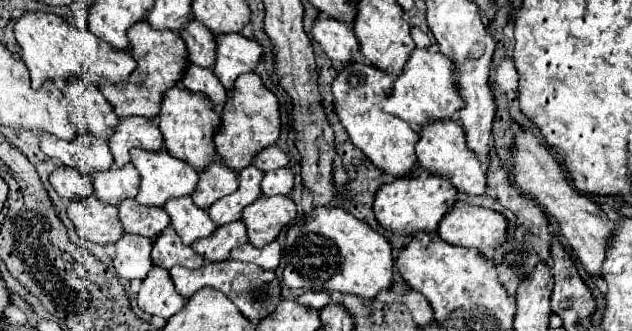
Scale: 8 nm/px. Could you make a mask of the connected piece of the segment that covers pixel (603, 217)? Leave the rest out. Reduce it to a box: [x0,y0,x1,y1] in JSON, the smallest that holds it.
[512,130,614,276]

